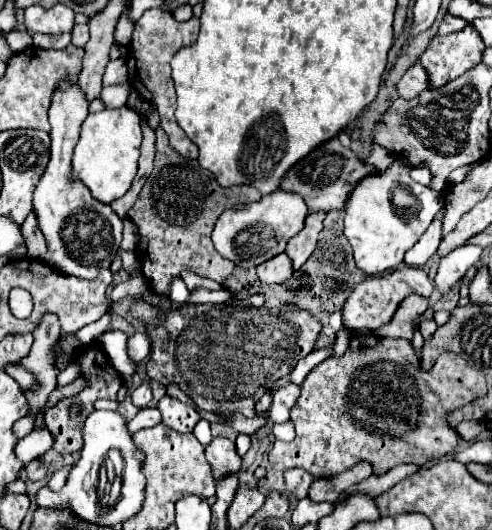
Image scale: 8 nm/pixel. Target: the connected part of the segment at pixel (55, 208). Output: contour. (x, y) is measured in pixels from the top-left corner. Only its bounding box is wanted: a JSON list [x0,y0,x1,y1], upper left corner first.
[32,83,122,279]

